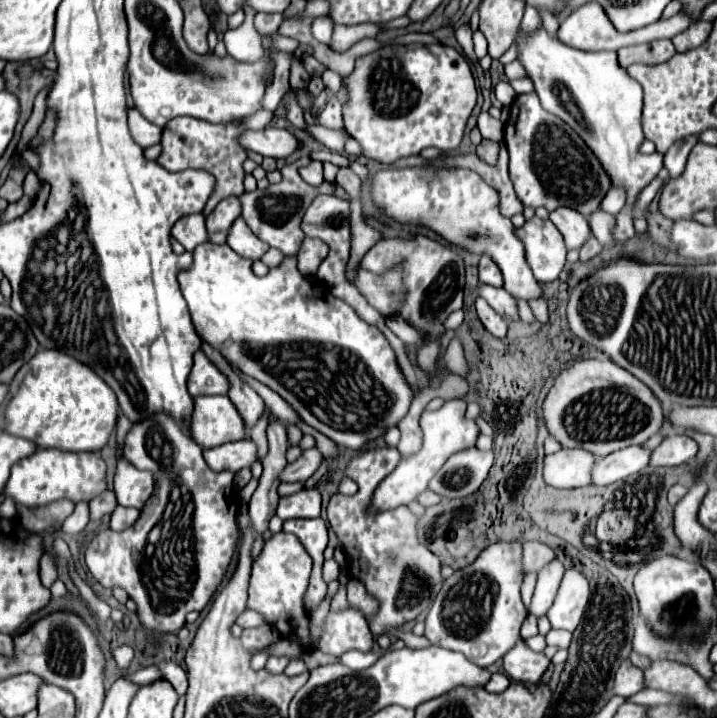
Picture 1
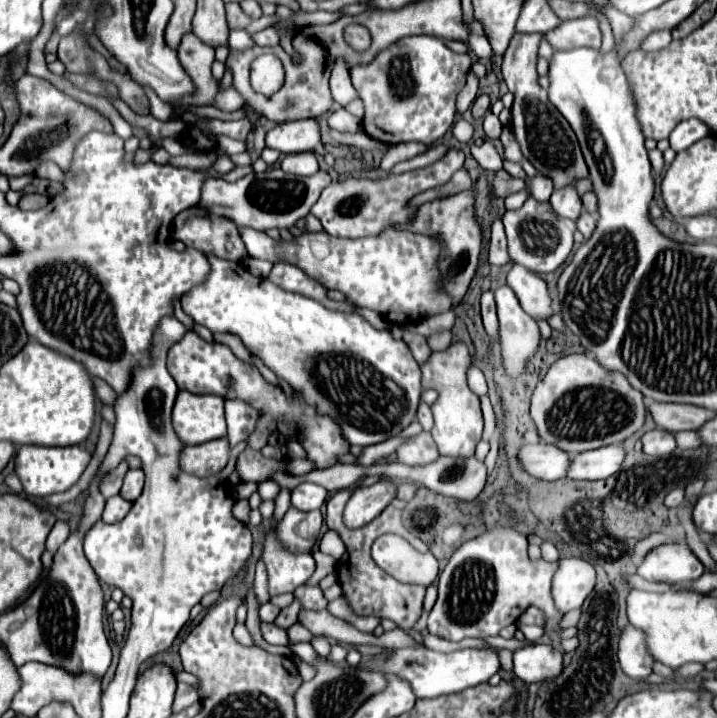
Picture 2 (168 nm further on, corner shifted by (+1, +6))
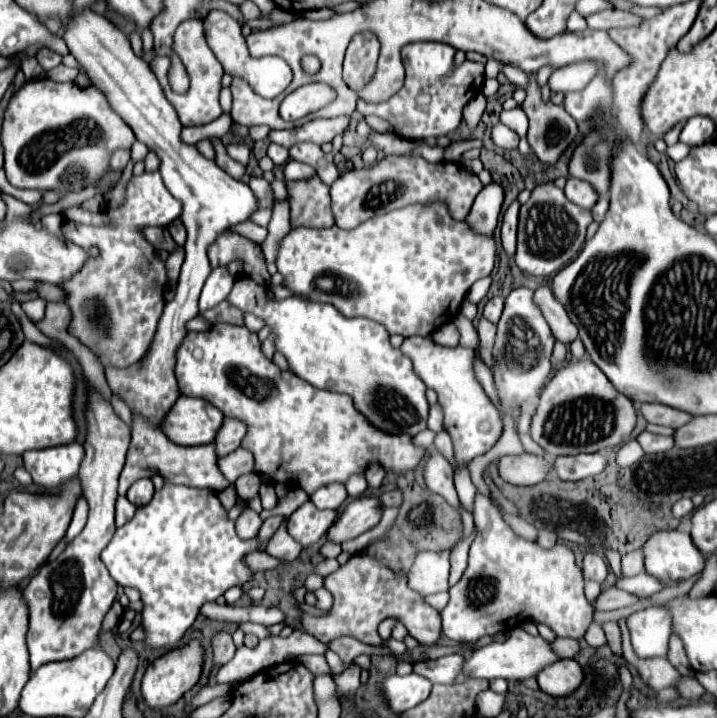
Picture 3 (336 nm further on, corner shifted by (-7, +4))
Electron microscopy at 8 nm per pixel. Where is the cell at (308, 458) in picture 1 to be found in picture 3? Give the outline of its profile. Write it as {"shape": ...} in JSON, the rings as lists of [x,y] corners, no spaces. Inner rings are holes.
{"shape":[[[237,449],[235,453],[229,453],[227,457],[221,457],[219,461],[221,473],[227,477],[229,483],[235,483],[241,475],[255,473],[255,463],[253,463],[253,453],[247,449]]]}

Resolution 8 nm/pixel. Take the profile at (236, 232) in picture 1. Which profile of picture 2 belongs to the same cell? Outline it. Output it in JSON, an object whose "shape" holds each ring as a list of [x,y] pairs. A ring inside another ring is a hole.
{"shape":[[[395,225],[385,227],[379,235],[361,239],[337,239],[327,235],[327,231],[319,231],[285,241],[271,239],[267,233],[247,227],[241,229],[241,235],[251,257],[271,263],[291,263],[325,285],[325,289],[341,291],[349,303],[373,309],[393,325],[411,325],[451,309],[449,295],[437,291],[437,259],[441,245],[429,235],[397,231]]]}

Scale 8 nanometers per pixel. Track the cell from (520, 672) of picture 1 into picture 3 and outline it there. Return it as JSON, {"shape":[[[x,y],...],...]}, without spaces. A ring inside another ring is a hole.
{"shape":[[[559,659],[543,667],[535,675],[539,689],[553,697],[563,697],[573,693],[573,689],[577,689],[577,683],[581,683],[581,677],[583,677],[583,671],[579,663],[573,659]]]}

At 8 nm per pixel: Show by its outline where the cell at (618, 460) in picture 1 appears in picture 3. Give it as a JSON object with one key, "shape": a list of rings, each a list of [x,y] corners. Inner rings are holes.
{"shape":[[[581,453],[573,457],[557,457],[555,473],[563,481],[581,481],[599,475],[607,467],[607,457],[603,453]]]}

